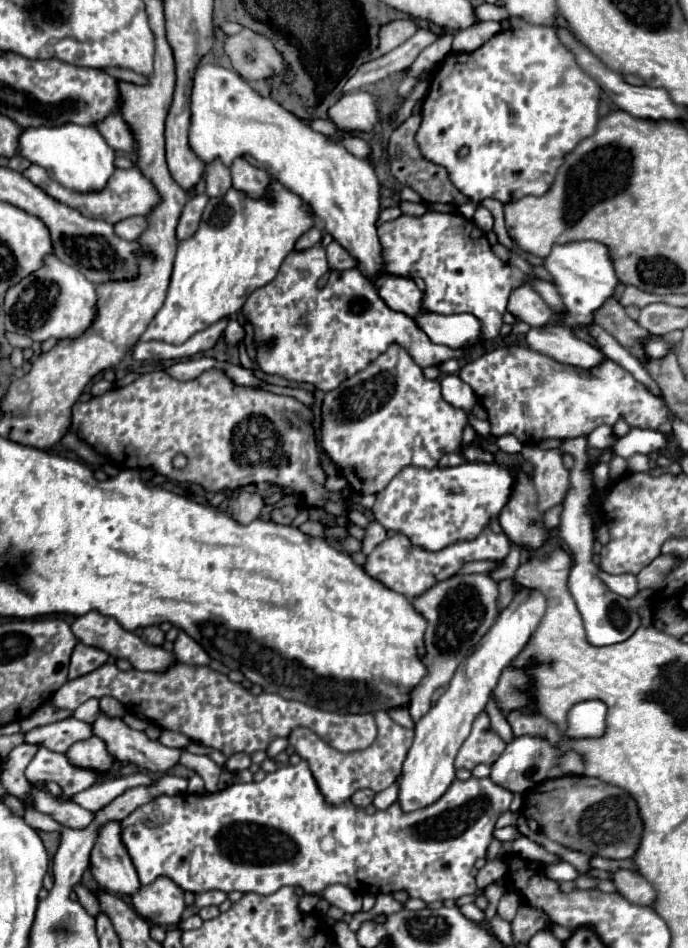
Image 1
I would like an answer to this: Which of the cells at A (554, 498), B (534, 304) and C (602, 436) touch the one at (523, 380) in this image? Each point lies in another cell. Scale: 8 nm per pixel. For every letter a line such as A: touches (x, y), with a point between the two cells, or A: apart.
A: touches (533, 444)
B: apart
C: touches (599, 425)

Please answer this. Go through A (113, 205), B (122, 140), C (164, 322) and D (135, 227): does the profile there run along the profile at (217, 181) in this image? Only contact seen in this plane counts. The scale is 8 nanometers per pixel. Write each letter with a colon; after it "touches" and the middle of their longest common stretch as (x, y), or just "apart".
A: apart
B: apart
C: touches (221, 196)
D: apart

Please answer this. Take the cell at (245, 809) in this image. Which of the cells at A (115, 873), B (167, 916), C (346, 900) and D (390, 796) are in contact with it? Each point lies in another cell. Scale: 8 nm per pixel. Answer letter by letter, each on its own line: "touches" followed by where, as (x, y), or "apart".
A: touches (129, 855)
B: touches (166, 877)
C: touches (342, 885)
D: touches (388, 806)

